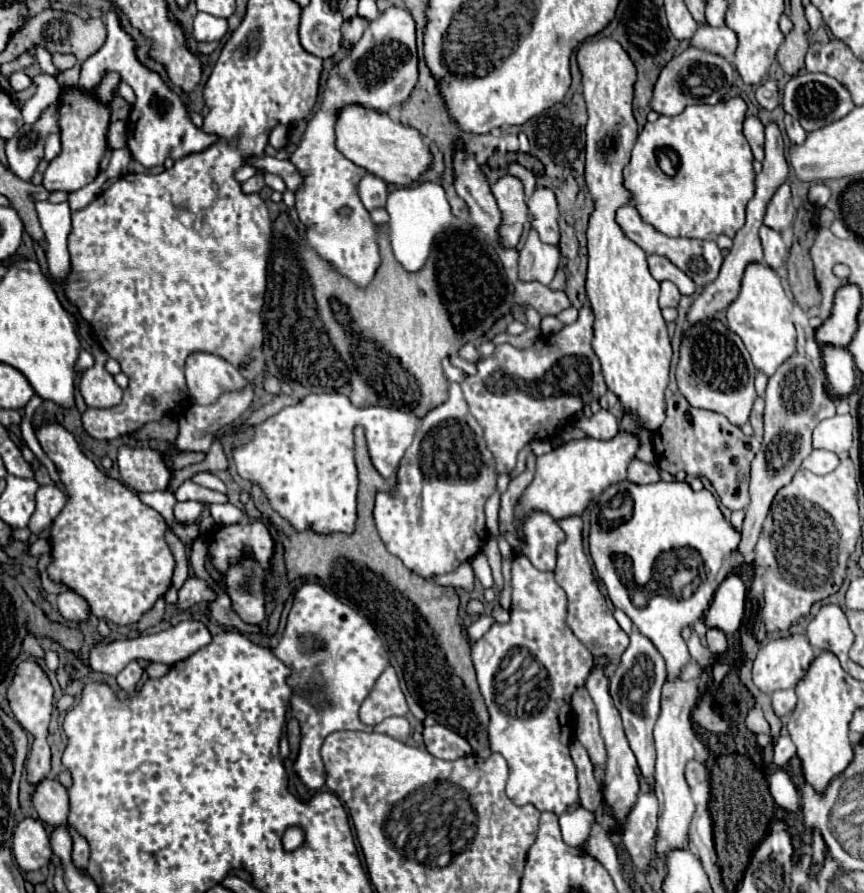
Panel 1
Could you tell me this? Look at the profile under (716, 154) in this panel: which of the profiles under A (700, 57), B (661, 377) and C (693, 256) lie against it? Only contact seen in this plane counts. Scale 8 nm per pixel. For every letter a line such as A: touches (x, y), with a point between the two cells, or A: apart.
A: touches (692, 104)
B: touches (624, 168)
C: touches (665, 233)

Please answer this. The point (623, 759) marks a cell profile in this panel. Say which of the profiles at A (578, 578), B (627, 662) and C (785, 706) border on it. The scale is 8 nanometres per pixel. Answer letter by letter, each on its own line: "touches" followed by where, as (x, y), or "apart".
A: touches (605, 673)
B: touches (623, 727)
C: apart

